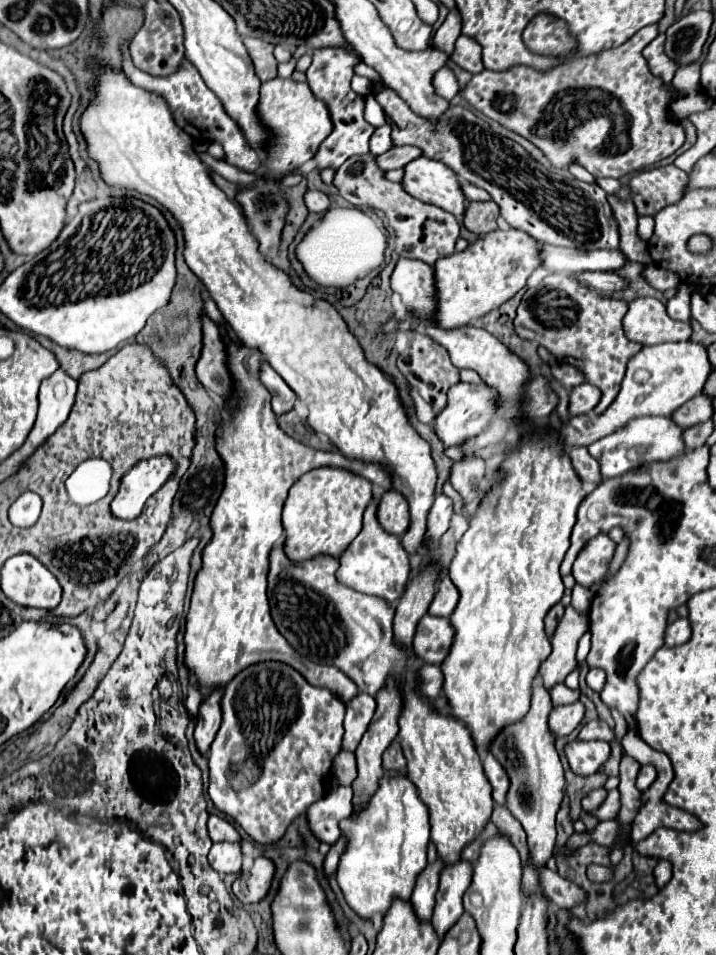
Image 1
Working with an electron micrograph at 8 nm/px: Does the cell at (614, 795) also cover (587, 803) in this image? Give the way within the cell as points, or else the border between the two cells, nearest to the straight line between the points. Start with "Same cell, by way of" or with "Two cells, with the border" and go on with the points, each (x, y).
Two cells, with the border (592, 814), (593, 811), (596, 811), (605, 801), (607, 797), (607, 791)

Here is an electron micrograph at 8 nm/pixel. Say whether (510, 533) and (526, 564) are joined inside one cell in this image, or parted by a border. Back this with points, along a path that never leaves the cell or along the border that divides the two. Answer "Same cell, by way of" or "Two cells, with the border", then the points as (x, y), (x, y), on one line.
Same cell, by way of (517, 549)

